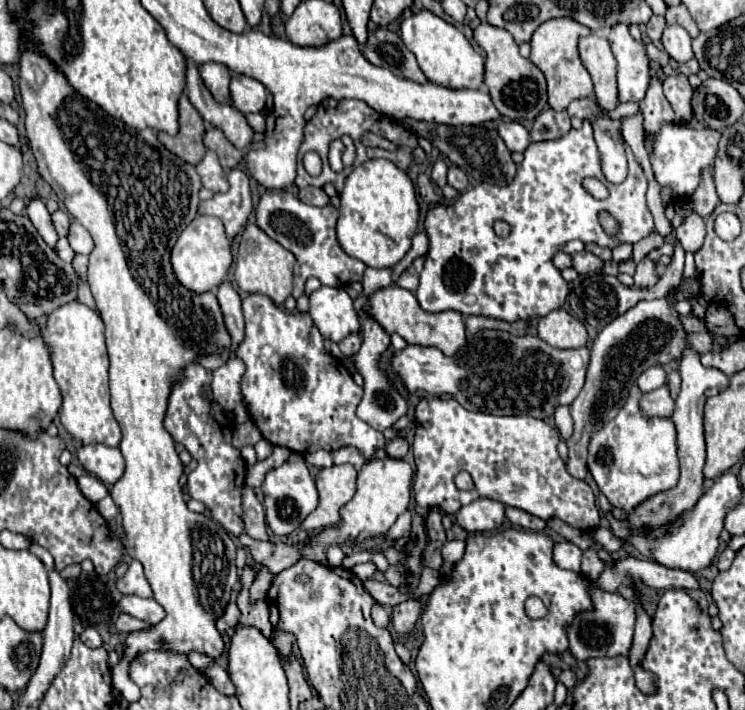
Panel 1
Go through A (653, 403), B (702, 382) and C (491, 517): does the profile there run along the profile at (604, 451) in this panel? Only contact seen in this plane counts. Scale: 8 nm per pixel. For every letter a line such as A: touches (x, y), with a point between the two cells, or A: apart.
A: touches (644, 416)
B: touches (679, 470)
C: apart

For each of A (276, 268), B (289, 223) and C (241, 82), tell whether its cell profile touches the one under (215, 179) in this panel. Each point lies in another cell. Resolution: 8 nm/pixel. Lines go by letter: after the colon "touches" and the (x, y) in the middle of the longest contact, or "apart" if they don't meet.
A: apart
B: apart
C: apart

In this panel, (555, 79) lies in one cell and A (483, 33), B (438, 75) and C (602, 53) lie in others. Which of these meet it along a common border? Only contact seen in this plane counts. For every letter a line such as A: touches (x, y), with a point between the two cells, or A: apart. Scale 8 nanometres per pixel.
A: touches (544, 78)
B: apart
C: touches (583, 64)

